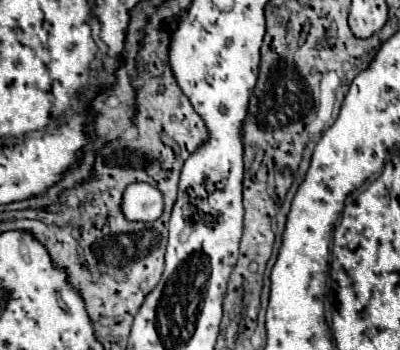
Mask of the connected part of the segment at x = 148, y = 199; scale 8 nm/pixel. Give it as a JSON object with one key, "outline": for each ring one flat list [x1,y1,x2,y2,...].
{"outline":[[129,184,123,192,121,212,127,220,153,222,163,212,163,196,149,184]]}

